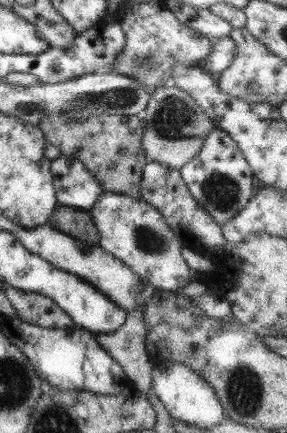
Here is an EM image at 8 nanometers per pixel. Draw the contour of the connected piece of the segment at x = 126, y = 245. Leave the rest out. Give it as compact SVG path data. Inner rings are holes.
M103 193L89 213L97 225L97 244L129 266L157 291L178 291L195 277L180 253L183 244L176 238L162 214L149 202L130 195Z

